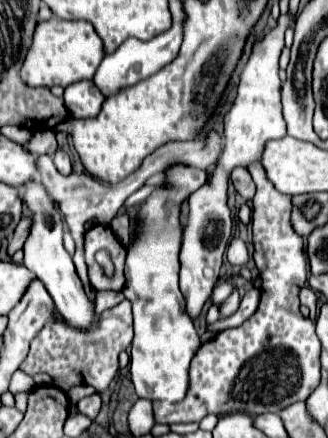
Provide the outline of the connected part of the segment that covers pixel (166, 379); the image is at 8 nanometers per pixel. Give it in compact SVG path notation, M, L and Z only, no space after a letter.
M173 164L165 170L165 182L161 188L151 192L151 196L141 204L137 212L137 230L135 238L127 246L127 264L125 264L125 288L123 294L133 304L135 320L135 338L131 344L131 380L141 398L147 400L167 400L179 402L187 392L187 366L199 350L199 334L193 330L193 320L187 314L185 298L179 290L179 242L181 242L181 206L183 202L207 180L205 170L197 170L185 164Z

